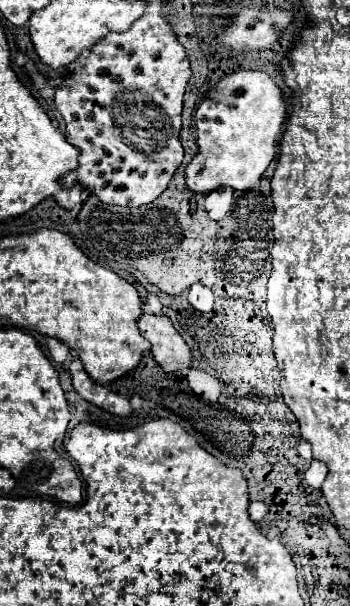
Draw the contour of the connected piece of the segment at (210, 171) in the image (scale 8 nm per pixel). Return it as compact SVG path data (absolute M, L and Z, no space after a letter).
M236 71L224 77L196 111L196 157L186 165L186 187L192 193L210 193L220 187L252 189L266 167L276 159L286 103L280 87L264 71Z

